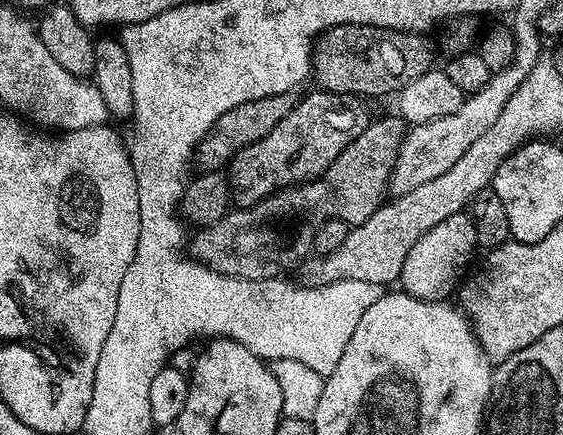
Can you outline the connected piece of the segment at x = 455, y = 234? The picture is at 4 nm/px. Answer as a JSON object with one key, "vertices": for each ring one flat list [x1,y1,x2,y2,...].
{"vertices":[[466,212,449,215,449,219,441,219,437,227,425,231,425,235,421,235,417,243,413,243,413,251,409,251,409,255,405,258,405,267,401,267,398,279,402,292,413,293,416,297,423,297,427,301,450,298,450,293,452,292,452,296,460,288,468,272,467,264,470,263,478,245,475,222]]}

